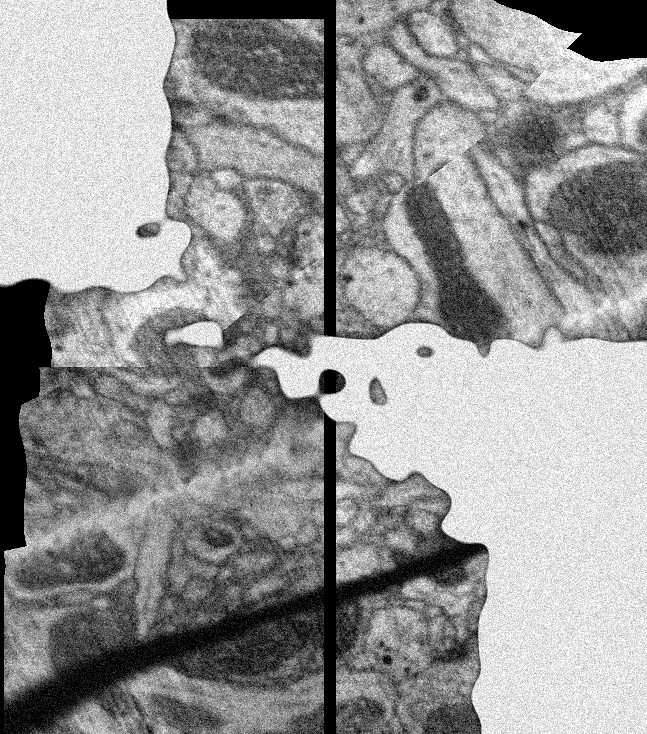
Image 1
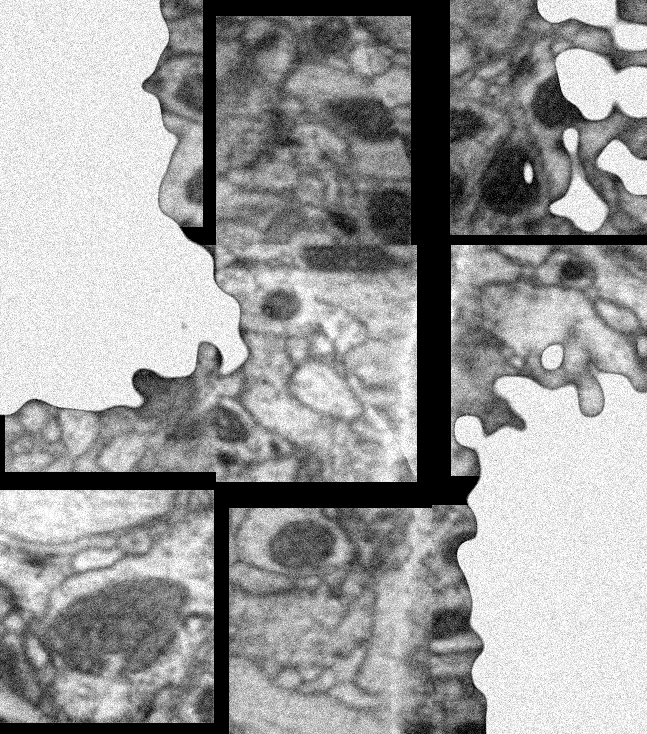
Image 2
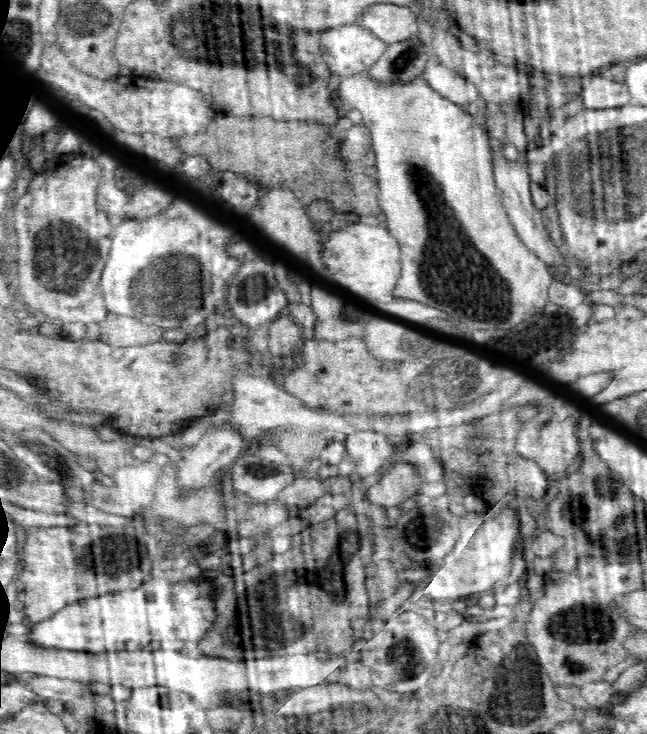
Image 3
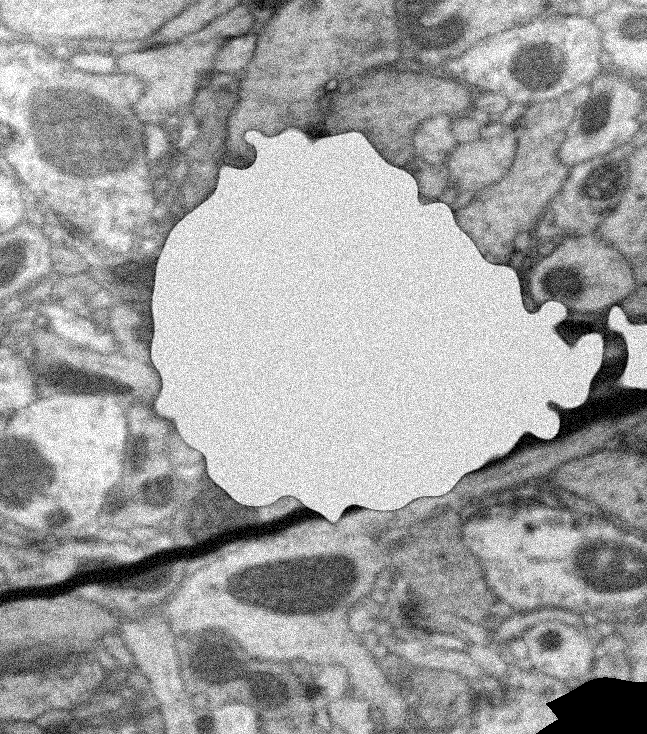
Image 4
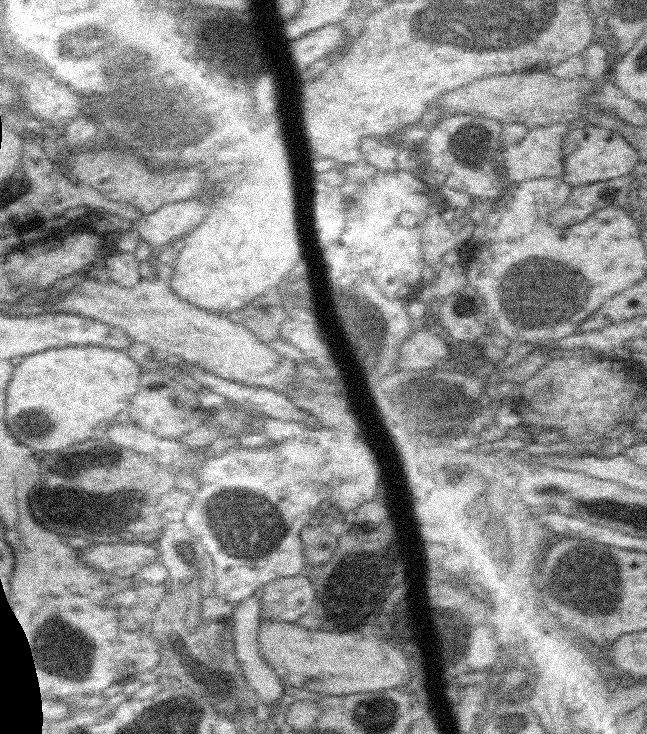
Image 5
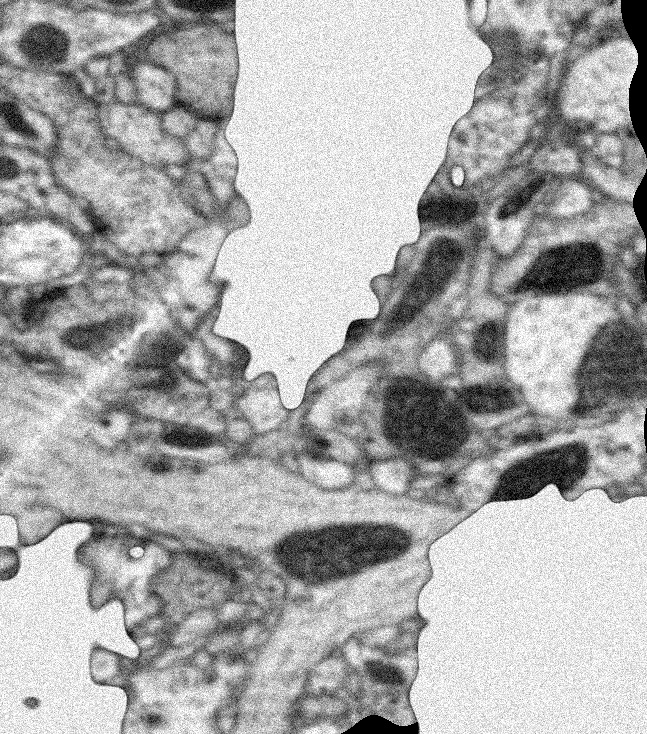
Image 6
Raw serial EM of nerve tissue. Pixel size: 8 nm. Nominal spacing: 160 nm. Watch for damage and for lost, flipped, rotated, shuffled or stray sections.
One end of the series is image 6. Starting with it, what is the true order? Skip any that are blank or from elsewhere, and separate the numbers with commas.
6, 4, 2, 3, 1, 5

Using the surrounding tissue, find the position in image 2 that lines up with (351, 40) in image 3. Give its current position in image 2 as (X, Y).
(501, 270)

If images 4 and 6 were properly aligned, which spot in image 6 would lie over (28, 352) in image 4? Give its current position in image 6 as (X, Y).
(583, 245)

